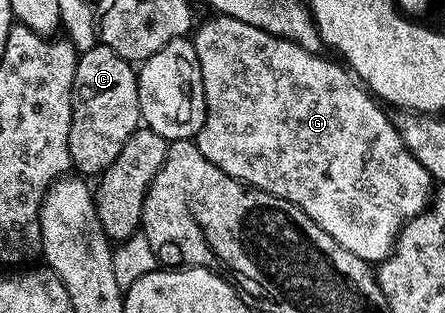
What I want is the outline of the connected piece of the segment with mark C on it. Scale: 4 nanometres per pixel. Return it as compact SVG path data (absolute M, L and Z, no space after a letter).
M100 42L94 44L94 48L82 51L77 58L69 135L72 167L78 168L76 171L85 178L100 177L107 166L115 162L119 150L123 150L123 142L127 142L127 138L131 138L131 134L142 123L134 65L115 54L111 46Z

